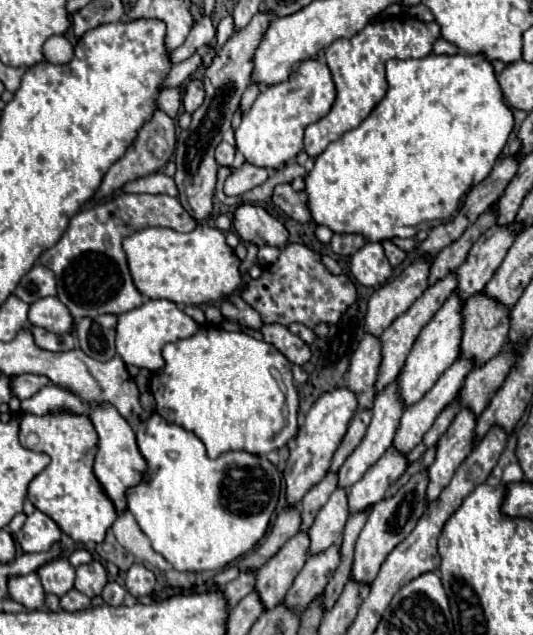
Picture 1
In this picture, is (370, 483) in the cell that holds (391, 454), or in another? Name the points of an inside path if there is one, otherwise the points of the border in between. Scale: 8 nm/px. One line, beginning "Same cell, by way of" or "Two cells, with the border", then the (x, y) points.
Same cell, by way of (382, 469)

